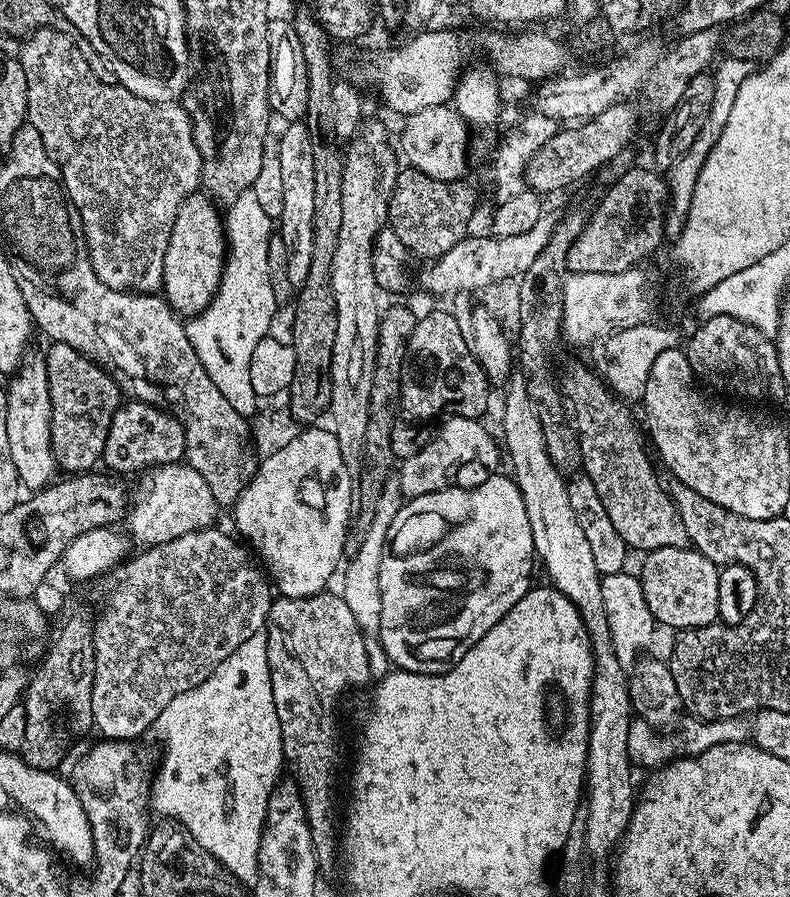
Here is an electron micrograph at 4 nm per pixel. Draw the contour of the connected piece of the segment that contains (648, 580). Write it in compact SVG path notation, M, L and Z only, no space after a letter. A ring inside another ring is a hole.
M654 548L647 553L644 560L644 569L638 572L642 594L645 595L646 606L655 623L668 628L683 630L685 628L705 628L707 624L717 623L719 614L719 576L721 569L717 564L704 557L695 548Z

